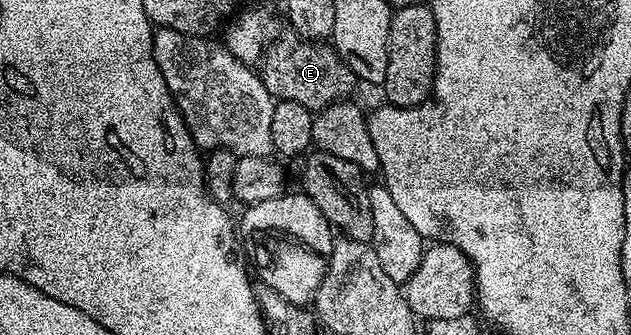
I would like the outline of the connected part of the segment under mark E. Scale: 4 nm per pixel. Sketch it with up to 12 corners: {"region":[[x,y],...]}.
{"region":[[331,43],[267,45],[258,75],[273,100],[315,114],[353,95]]}

